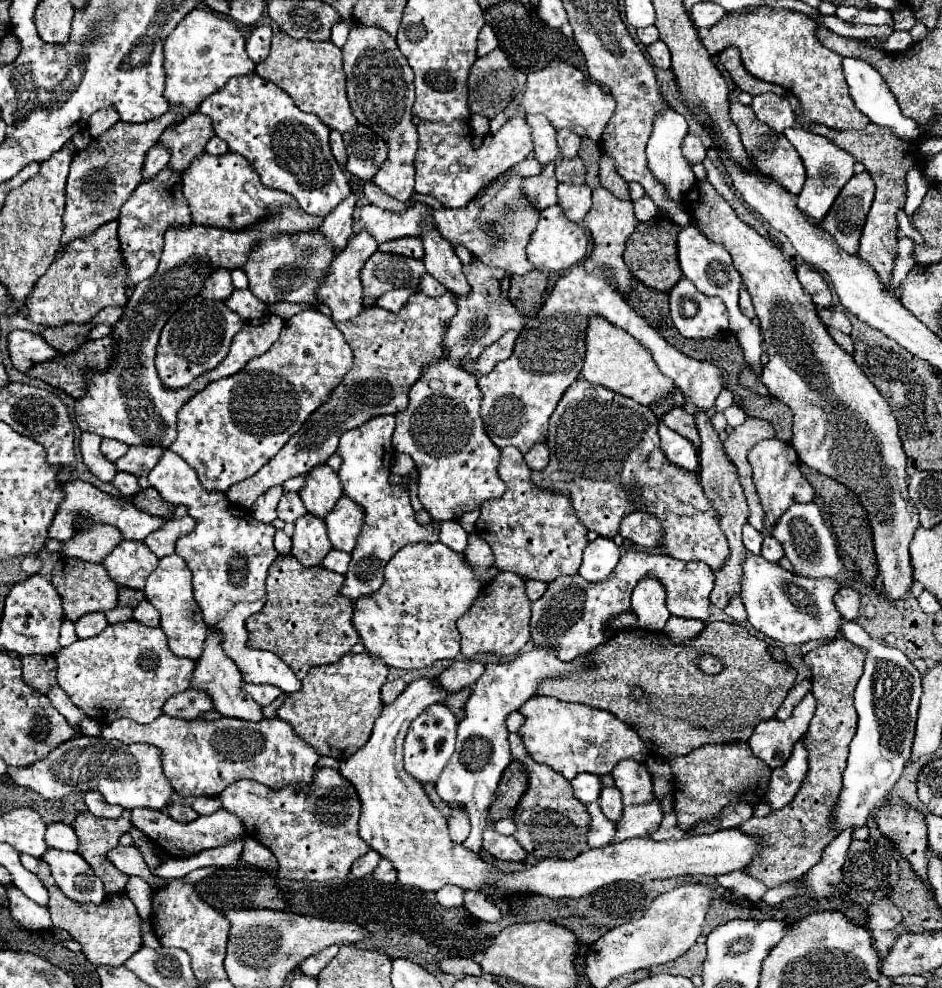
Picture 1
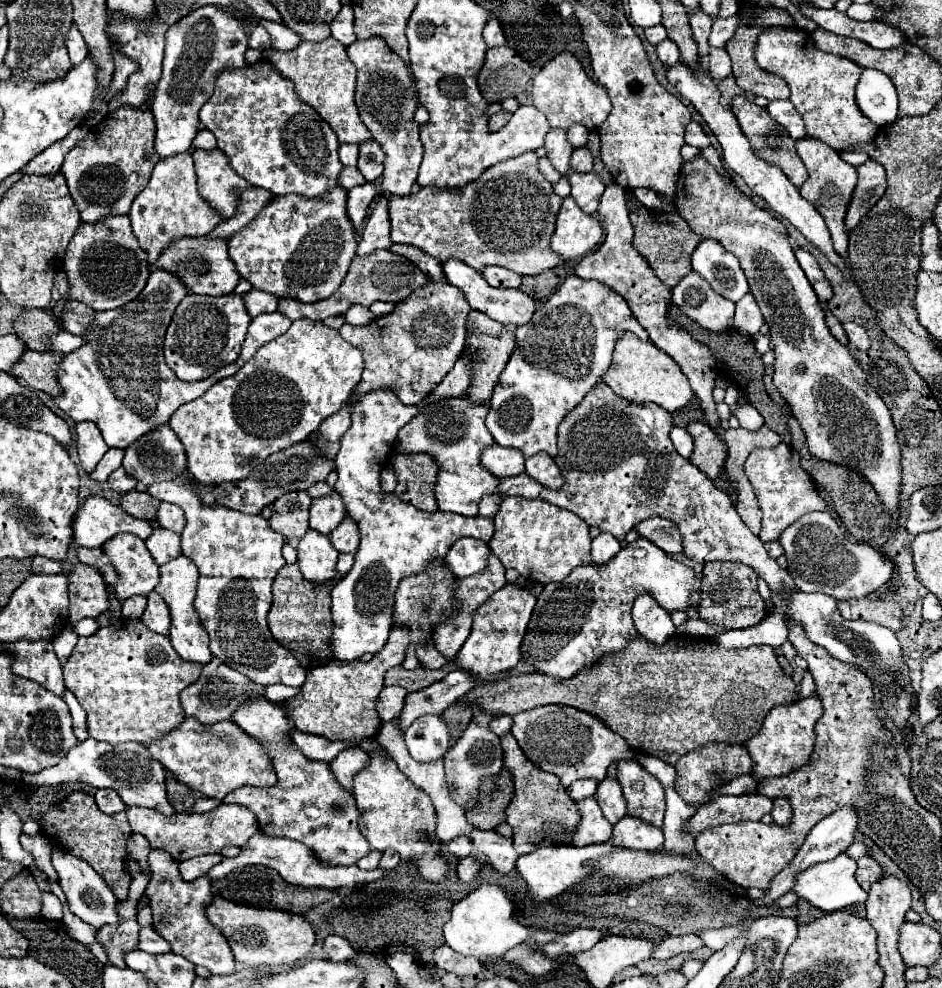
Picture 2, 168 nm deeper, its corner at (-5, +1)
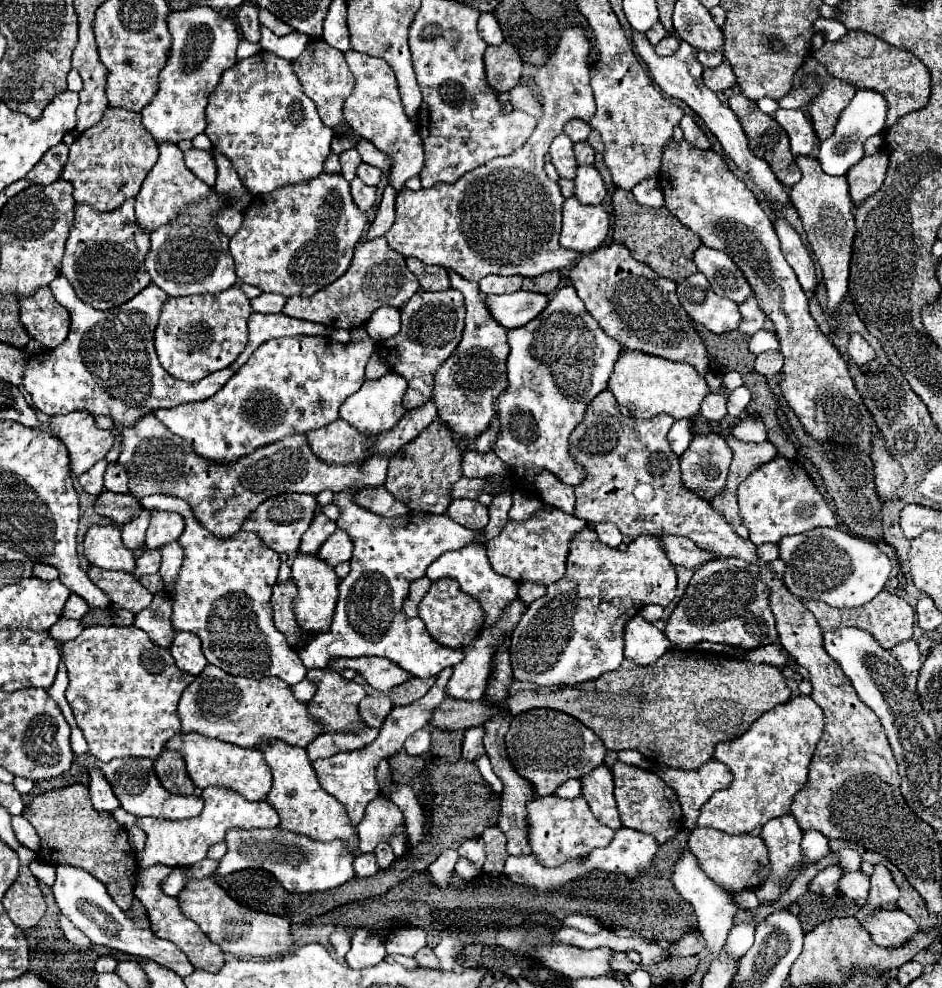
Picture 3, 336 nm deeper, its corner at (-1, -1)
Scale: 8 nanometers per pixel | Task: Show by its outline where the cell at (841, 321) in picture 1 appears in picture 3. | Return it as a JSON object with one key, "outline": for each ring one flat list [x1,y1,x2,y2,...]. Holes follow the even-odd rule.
{"outline":[[853,333,851,341,849,341,849,347,847,347,847,355,857,365,865,365,865,363,869,363,875,357,875,351,873,351,873,347,859,333]]}

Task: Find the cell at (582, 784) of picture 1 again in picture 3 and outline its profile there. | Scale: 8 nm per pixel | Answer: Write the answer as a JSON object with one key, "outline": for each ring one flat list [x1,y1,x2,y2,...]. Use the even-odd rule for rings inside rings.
{"outline":[[569,779,567,783,563,783,559,787,559,791,555,791,557,797,565,797,565,799,573,799,573,797,579,797,581,795,581,781,575,781,575,779]]}

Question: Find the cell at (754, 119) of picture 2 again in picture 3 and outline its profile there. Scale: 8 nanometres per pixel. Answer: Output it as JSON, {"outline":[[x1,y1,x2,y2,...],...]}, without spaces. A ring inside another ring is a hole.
{"outline":[[741,93,729,97,729,107,731,107,733,113,737,115,737,119,739,119,739,123,741,123,741,127,743,127,745,135,749,137,749,147,751,147,751,151,753,151,757,157,765,159,765,161,771,165,771,169,775,171,777,179,779,179,783,185,793,187,795,183,799,183,801,171,799,171,799,167,797,167,795,161,793,161,793,153,791,153,791,149,789,149,789,137,787,137,785,129,783,129,771,115,759,111,759,107,757,107,755,101,747,99,747,97,741,95]]}

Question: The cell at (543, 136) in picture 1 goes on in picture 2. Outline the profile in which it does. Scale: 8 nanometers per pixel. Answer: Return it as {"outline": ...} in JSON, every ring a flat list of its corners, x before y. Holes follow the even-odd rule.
{"outline":[[551,129,545,137,545,149,547,149,547,157,551,159,553,167,561,173,561,175,569,175,569,159,573,153,573,145,567,141,567,133,563,129]]}

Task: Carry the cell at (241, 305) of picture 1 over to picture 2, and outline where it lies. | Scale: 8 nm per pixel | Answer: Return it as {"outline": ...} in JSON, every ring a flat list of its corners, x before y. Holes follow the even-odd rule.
{"outline":[[251,289,247,295,243,295,243,301,245,301,245,307,247,307,249,315,257,317,261,313,273,313,273,311,277,311,279,297,275,297,271,293,265,293,265,291]]}

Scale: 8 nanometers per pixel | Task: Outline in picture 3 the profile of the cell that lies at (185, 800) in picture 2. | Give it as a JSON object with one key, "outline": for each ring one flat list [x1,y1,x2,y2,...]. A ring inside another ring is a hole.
{"outline":[[163,751,159,759,155,759,155,771,163,787,173,795,193,795,195,785,191,783,185,763,181,755,173,755,169,751]]}

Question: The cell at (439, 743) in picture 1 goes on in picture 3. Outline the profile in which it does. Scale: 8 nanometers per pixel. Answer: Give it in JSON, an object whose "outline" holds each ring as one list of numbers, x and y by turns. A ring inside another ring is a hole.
{"outline":[[419,729,405,741,407,755,423,755,429,751,429,747,431,747,431,731,429,729]]}

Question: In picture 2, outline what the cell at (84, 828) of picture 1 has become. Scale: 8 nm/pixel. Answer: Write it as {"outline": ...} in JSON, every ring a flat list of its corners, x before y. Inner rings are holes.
{"outline":[[75,791,67,795,57,807,51,807,43,817,39,819,39,825,43,825,43,833,49,839,57,839,61,847,71,851,71,855,87,861,97,869,97,873,107,881,111,891,119,901,125,901,129,895,129,883,131,875,125,871,125,859,127,859,127,839,131,835,127,815,125,811,115,815,105,815,95,805,95,799,83,791]]}

